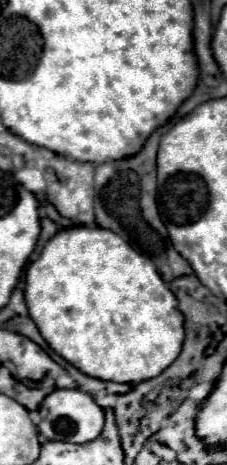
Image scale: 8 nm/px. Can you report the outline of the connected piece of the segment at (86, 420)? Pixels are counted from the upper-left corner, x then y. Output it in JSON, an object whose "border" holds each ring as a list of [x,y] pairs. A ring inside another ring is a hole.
{"border":[[[56,388],[52,394],[44,398],[40,404],[40,416],[42,422],[38,424],[38,430],[48,438],[48,440],[62,440],[62,442],[74,442],[74,444],[84,444],[100,436],[104,428],[104,410],[92,400],[90,394],[80,392],[80,390],[62,390]]]}

